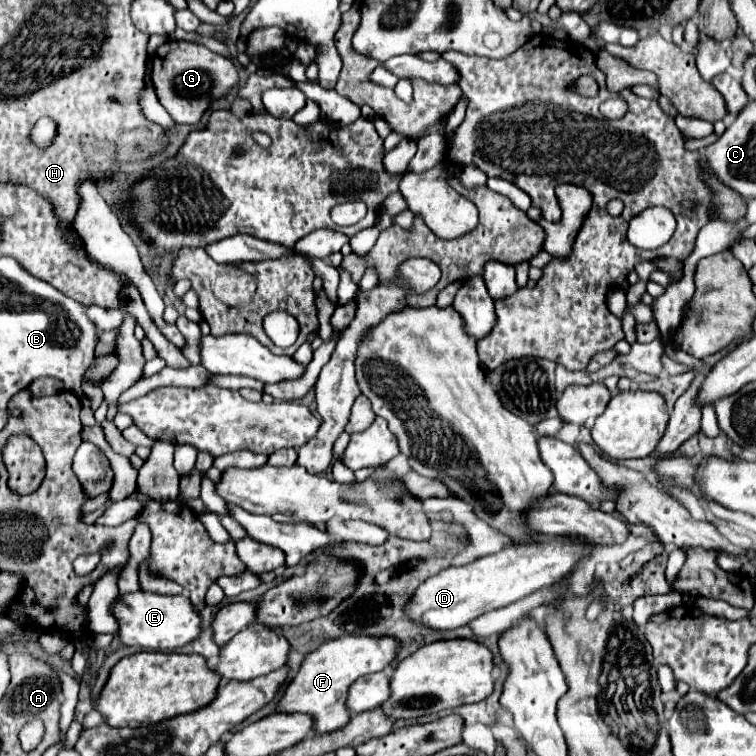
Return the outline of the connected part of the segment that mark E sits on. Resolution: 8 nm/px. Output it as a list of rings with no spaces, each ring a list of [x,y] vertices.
[[[129,593],[113,605],[113,613],[121,623],[123,645],[137,645],[151,651],[175,651],[193,643],[201,635],[201,615],[185,595],[155,595],[155,593]]]

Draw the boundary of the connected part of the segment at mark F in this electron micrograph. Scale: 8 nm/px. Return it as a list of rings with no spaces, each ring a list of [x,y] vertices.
[[[345,635],[323,643],[319,649],[309,653],[297,673],[297,677],[285,689],[277,711],[285,713],[309,713],[315,719],[315,729],[321,733],[345,727],[353,713],[345,705],[347,691],[351,683],[359,677],[377,673],[395,659],[399,651],[399,641],[395,637],[369,637],[369,635]]]

